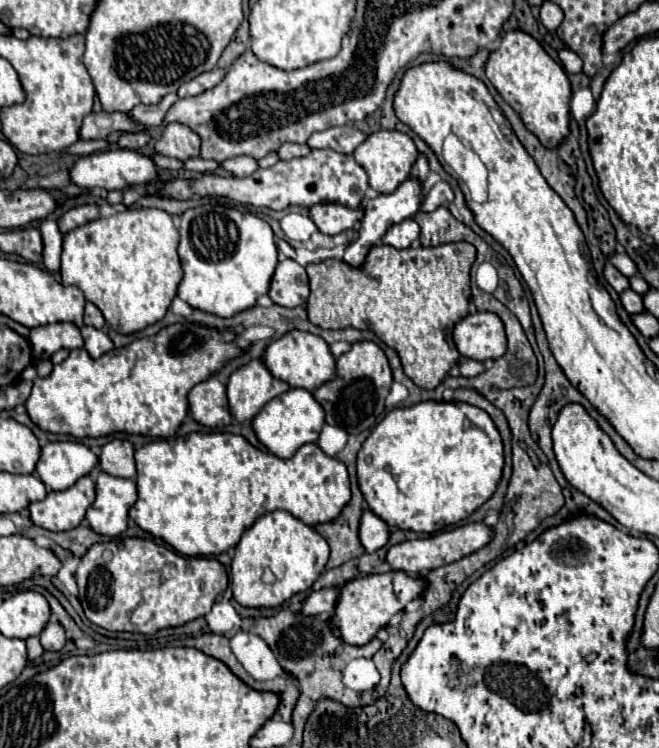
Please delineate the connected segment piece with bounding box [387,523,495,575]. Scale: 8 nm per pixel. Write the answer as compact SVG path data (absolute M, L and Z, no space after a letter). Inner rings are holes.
M469 523L463 527L455 527L451 531L439 533L439 535L431 535L427 539L417 539L417 541L403 541L399 545L393 545L387 553L387 561L391 563L393 569L401 569L409 575L419 575L431 569L437 569L445 563L453 563L459 561L461 557L467 557L469 553L475 553L479 549L483 549L491 539L495 537L493 527L485 525L485 523Z

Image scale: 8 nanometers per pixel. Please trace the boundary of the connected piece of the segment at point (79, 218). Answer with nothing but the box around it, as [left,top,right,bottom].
[57,205,101,235]

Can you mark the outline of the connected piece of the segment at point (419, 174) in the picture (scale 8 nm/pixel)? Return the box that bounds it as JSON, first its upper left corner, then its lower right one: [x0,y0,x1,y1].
[411,155,429,183]

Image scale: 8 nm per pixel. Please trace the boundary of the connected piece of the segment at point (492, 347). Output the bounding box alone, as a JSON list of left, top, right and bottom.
[453,313,507,361]

